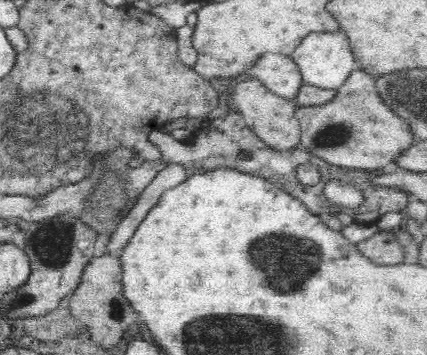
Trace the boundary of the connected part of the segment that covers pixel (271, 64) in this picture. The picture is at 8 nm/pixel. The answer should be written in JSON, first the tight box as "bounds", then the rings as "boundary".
{"bounds":[246,53,304,102],"boundary":[[[265,53],[246,76],[264,81],[265,86],[277,95],[295,102],[304,84],[299,65],[289,55]]]}

